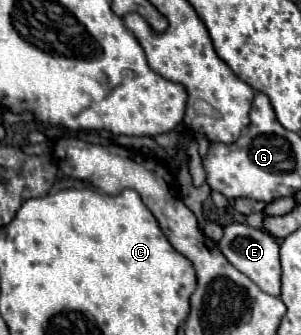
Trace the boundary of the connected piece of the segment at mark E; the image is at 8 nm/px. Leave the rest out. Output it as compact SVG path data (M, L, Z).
M230 223L224 227L224 235L218 241L218 247L222 255L246 277L250 277L264 293L268 295L280 295L280 245L274 235L270 235L266 229L254 229L248 223Z

